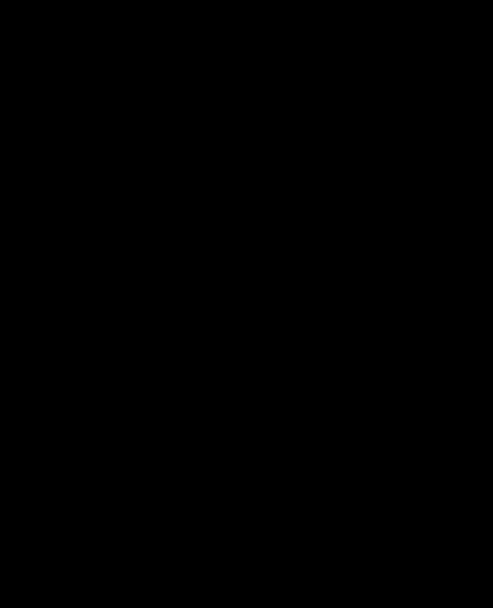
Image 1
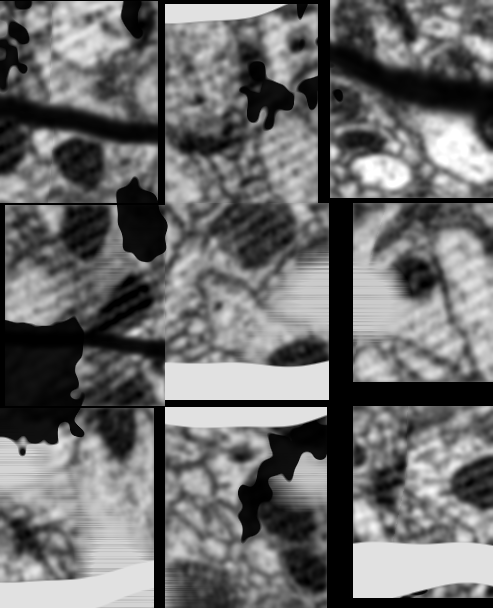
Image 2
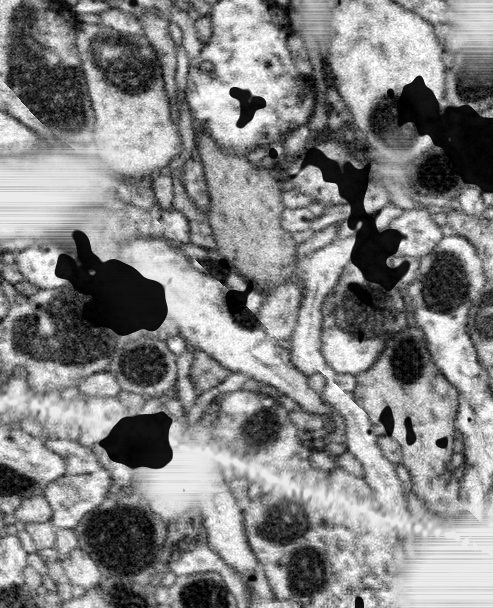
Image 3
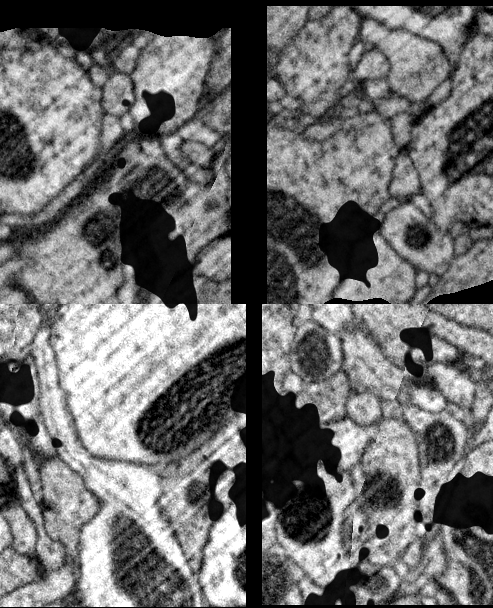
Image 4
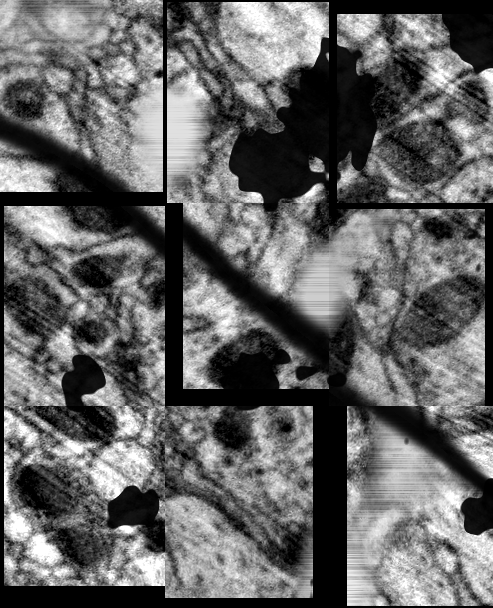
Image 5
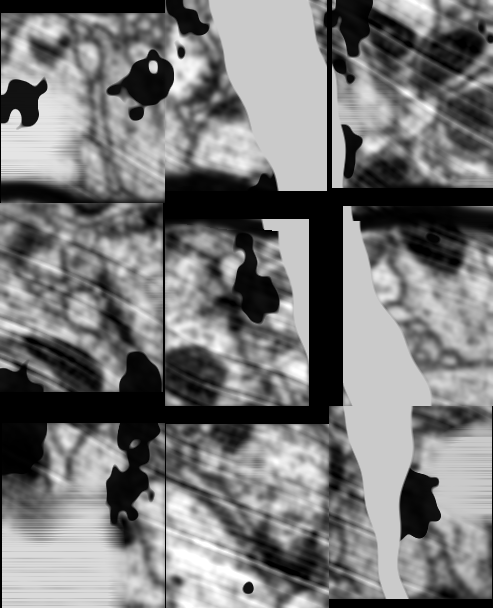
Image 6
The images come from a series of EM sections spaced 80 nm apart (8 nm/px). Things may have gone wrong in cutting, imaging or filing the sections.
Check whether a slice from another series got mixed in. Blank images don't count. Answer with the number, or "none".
4

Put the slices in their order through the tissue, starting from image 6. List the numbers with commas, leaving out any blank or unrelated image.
6, 5, 2, 3

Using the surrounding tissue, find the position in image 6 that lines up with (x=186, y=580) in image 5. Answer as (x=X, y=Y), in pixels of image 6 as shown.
(x=160, y=574)

